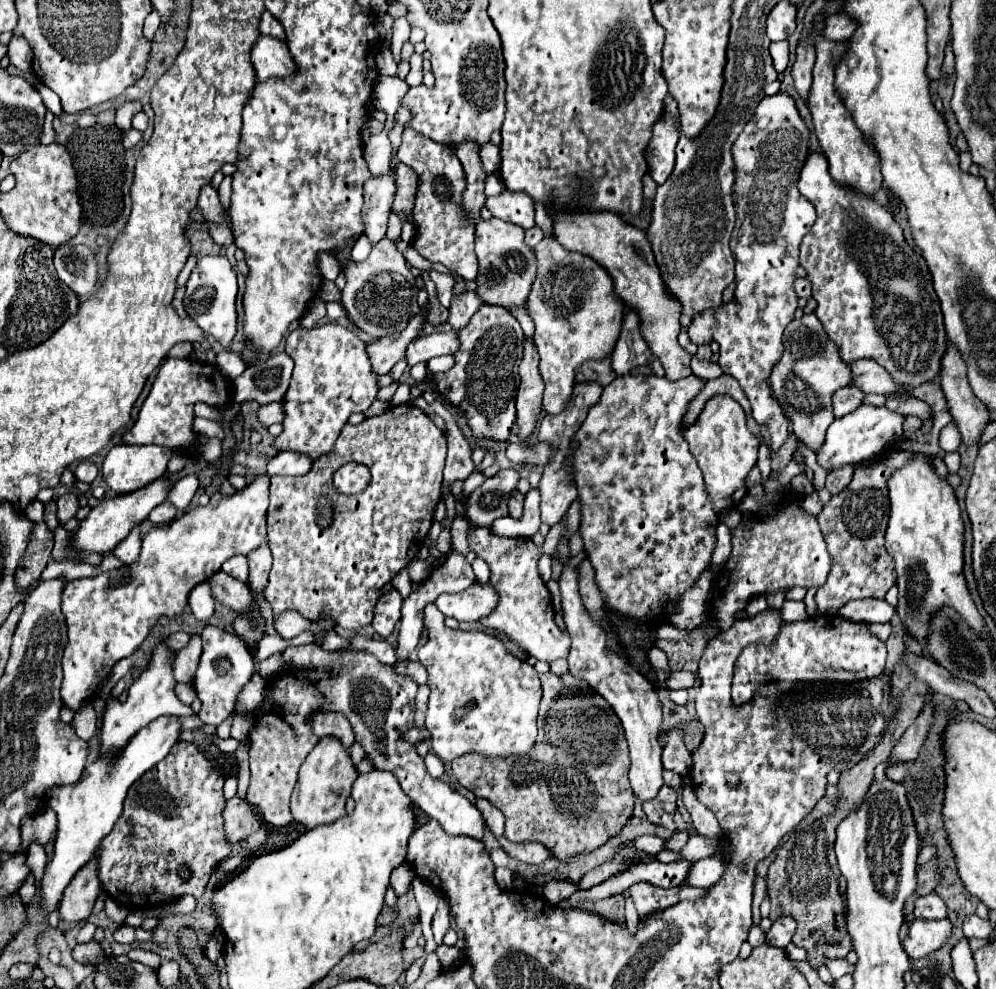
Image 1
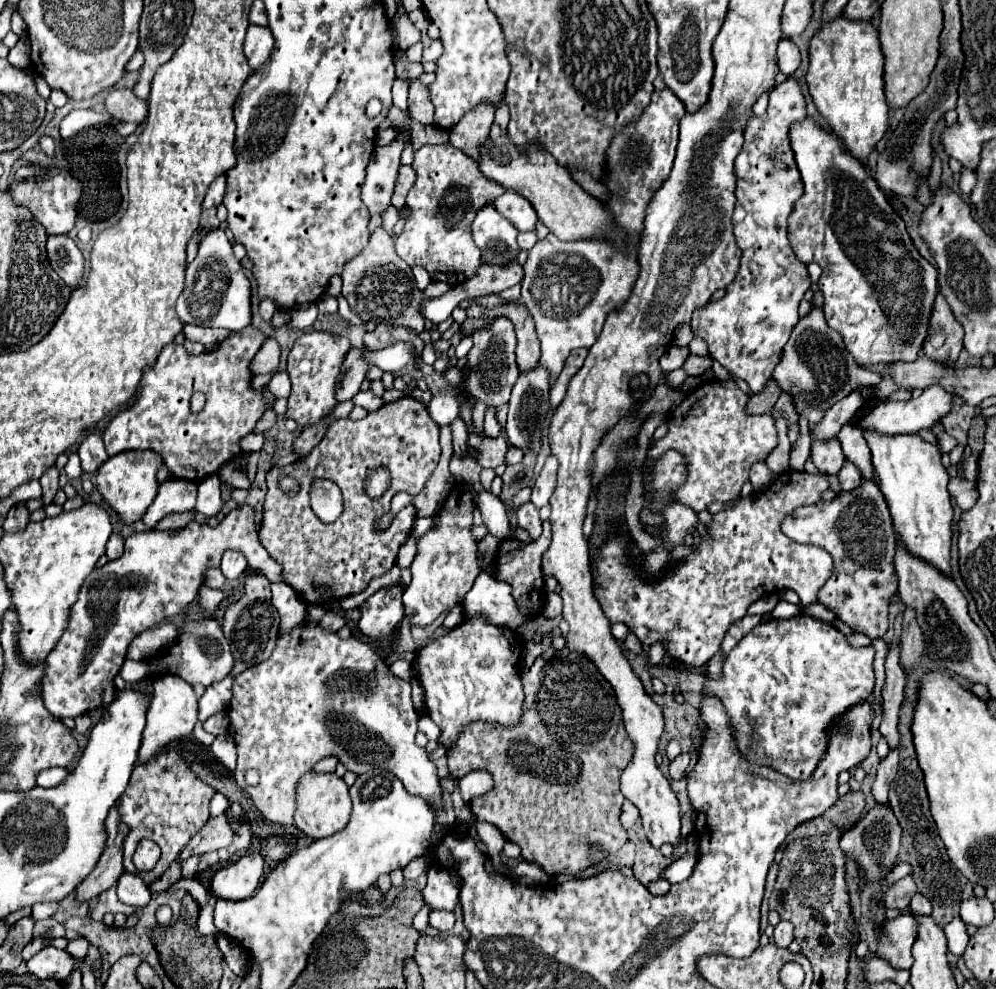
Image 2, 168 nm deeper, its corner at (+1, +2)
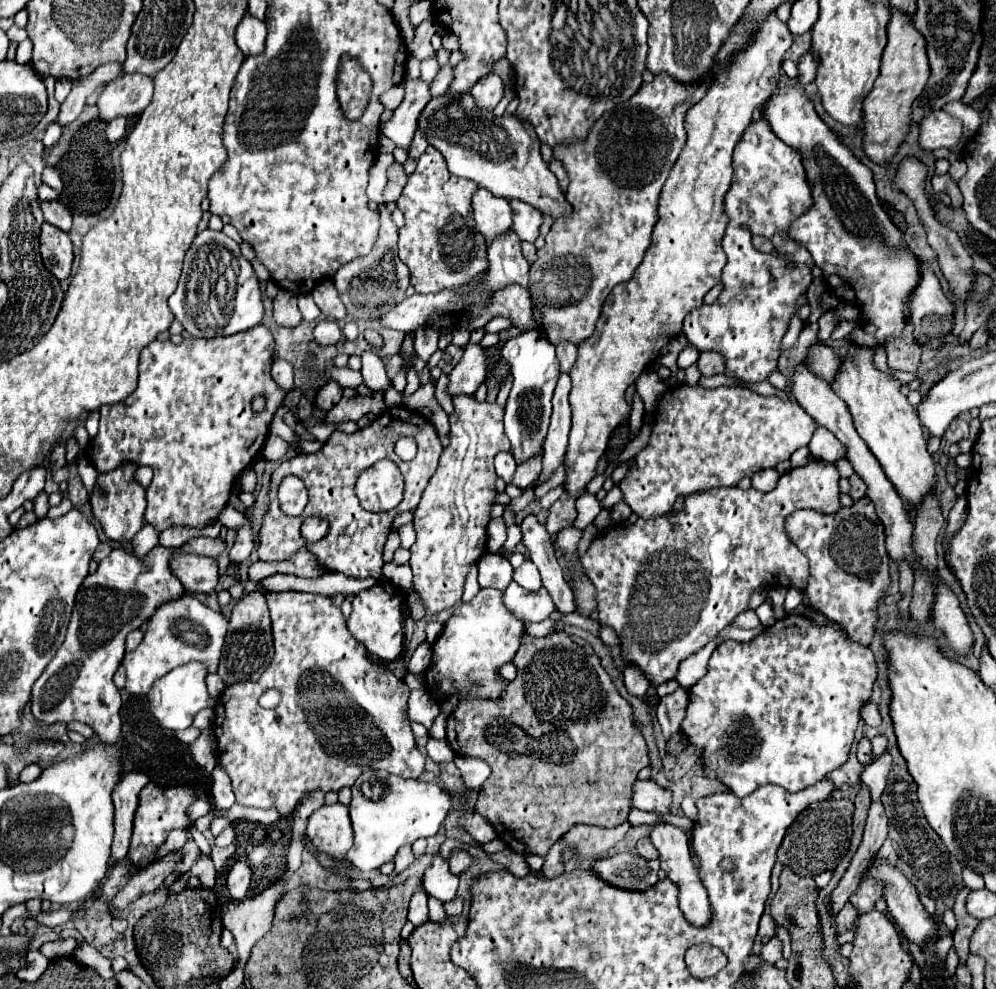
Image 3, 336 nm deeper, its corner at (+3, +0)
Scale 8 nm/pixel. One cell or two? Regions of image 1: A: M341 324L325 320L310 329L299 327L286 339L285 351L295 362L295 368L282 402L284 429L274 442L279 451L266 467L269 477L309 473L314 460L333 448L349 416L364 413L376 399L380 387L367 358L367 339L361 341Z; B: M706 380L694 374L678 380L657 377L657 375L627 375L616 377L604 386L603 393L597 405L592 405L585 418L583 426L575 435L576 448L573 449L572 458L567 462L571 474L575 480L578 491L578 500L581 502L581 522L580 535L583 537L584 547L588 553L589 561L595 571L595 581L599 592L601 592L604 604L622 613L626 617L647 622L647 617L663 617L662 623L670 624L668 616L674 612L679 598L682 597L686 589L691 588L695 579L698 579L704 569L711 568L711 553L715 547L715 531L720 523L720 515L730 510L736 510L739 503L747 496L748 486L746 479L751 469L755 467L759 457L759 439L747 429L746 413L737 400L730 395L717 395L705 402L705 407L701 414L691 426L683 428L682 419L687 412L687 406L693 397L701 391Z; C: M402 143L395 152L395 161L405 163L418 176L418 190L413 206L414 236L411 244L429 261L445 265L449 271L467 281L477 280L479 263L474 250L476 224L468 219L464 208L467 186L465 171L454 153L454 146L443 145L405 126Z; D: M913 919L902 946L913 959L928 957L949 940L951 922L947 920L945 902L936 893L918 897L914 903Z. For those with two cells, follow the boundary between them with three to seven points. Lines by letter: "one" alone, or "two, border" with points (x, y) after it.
A: two, border (279, 451), (295, 449), (298, 452), (307, 454), (313, 460)
B: two, border (683, 428), (682, 436), (700, 468), (706, 495), (712, 508), (719, 515)
C: one
D: two, border (913, 918), (929, 918), (945, 918)

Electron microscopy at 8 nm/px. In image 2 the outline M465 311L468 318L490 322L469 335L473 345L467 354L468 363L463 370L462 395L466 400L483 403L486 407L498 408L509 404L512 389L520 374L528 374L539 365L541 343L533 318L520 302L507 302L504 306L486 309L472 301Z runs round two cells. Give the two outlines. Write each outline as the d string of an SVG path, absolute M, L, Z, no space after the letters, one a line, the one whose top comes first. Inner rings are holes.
M507 302L498 308L486 309L480 304L468 303L468 318L492 320L497 316L508 317L513 324L517 339L516 358L521 374L528 374L539 365L541 343L536 334L535 323L526 306L520 302Z
M497 316L469 335L473 345L467 354L468 363L463 370L462 395L472 403L498 408L509 404L512 389L521 374L516 358L517 339L508 317Z

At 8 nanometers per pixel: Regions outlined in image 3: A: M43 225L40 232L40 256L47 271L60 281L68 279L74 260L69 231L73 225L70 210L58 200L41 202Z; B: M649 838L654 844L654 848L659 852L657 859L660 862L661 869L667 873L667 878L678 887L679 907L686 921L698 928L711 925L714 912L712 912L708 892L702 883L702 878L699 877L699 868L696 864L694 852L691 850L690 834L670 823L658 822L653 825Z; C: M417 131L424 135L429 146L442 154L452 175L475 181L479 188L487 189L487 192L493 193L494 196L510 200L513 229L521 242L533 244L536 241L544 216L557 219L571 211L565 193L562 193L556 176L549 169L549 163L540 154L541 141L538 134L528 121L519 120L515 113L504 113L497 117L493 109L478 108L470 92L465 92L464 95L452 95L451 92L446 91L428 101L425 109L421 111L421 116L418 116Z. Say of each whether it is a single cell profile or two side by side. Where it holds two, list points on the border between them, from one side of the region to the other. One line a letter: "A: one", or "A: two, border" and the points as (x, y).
A: two, border (44, 220), (56, 226), (68, 233)
B: one
C: two, border (510, 200), (519, 199), (532, 204), (544, 215)

